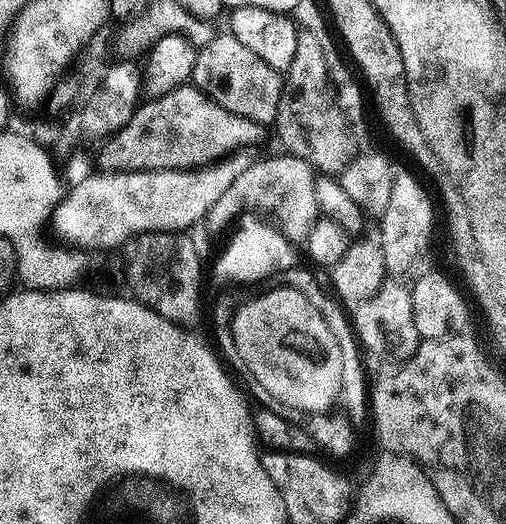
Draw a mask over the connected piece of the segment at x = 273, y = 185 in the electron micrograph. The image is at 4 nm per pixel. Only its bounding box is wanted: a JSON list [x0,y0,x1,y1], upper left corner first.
[201,152,320,244]

